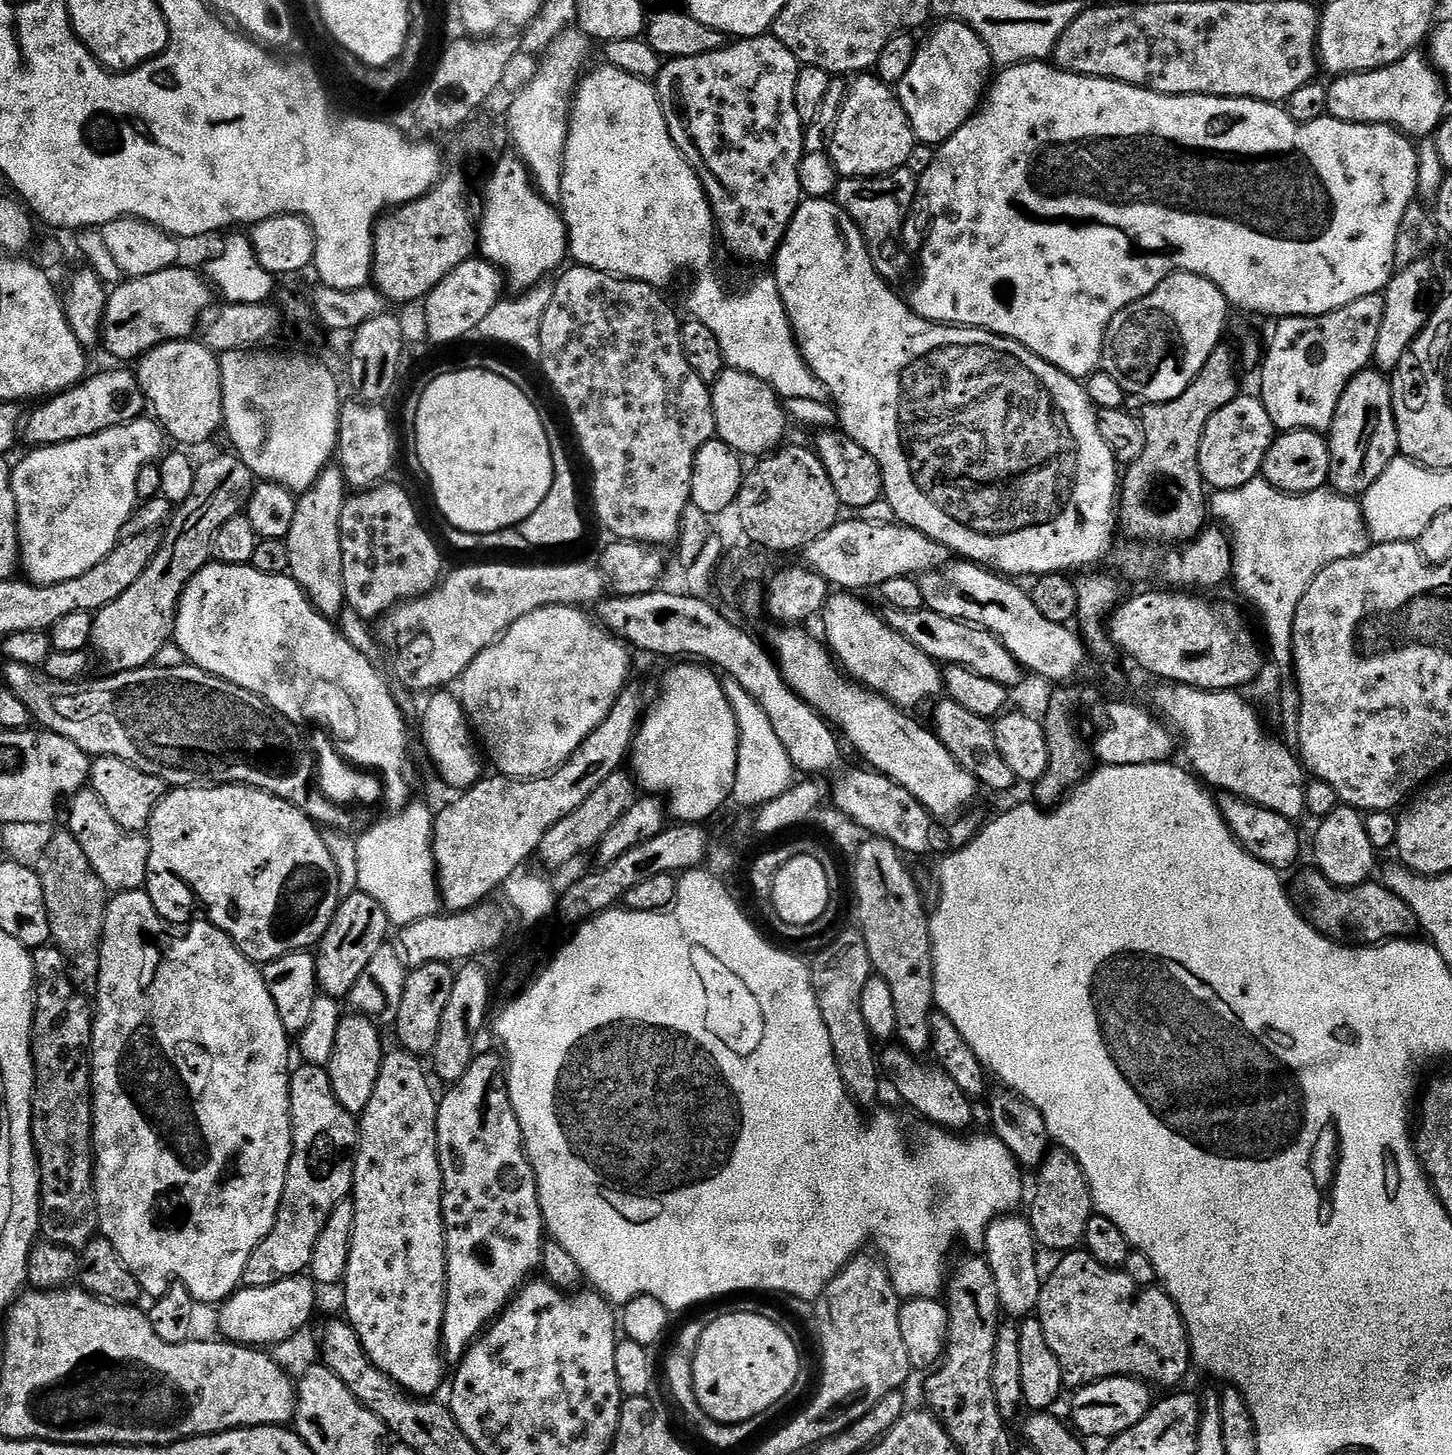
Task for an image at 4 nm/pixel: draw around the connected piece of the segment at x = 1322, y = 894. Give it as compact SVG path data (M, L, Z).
M1311 870L1300 880L1300 892L1308 903L1307 919L1329 938L1340 938L1343 932L1353 932L1357 941L1371 946L1390 940L1408 938L1417 931L1414 910L1398 894L1380 882L1360 884L1356 888L1337 888L1318 870Z

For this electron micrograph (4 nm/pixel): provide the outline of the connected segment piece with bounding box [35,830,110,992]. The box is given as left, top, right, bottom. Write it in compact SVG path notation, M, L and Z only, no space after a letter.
M66 830L55 833L35 869L46 897L51 941L68 959L68 976L80 991L95 991L101 968L100 944L104 936L109 890L102 882L102 878L94 873L89 859L82 851L82 846Z

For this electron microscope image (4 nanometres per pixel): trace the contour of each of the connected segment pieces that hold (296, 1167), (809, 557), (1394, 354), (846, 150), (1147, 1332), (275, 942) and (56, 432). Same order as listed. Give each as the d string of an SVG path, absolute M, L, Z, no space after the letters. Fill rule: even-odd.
M301 1063L300 1069L292 1072L290 1102L292 1103L292 1157L286 1178L286 1190L278 1210L274 1230L254 1250L244 1271L243 1283L250 1288L265 1288L279 1280L299 1276L312 1263L314 1248L328 1219L339 1204L349 1199L352 1179L356 1173L354 1153L358 1147L358 1120L347 1112L334 1094L334 1086L328 1077L327 1067Z
M841 519L839 524L826 530L822 538L810 542L803 549L803 563L815 572L820 572L833 589L847 590L852 594L859 593L859 588L879 589L890 578L916 578L949 563L950 553L946 546L934 542L918 530L905 528L899 522L891 523L875 524L872 520Z
M1421 258L1413 264L1405 264L1393 275L1392 280L1384 289L1384 313L1382 326L1378 326L1378 342L1374 346L1372 364L1375 371L1391 374L1396 371L1404 357L1412 350L1412 343L1420 336L1426 323L1426 311L1420 305L1424 291L1432 284L1431 259Z
M860 74L847 89L844 103L826 149L837 173L844 178L887 176L905 167L910 150L918 143L914 130L902 110L900 97L874 74Z
M1073 1250L1067 1253L1061 1260L1064 1261L1053 1270L1052 1277L1047 1277L1047 1279L1043 1281L1041 1298L1037 1302L1036 1312L1038 1313L1038 1319L1042 1326L1042 1330L1046 1334L1046 1342L1050 1342L1050 1350L1054 1350L1054 1358L1058 1358L1058 1366L1062 1366L1065 1385L1083 1386L1085 1384L1092 1384L1095 1380L1105 1380L1111 1376L1135 1376L1136 1379L1151 1382L1153 1385L1165 1384L1168 1390L1180 1386L1175 1386L1175 1384L1183 1382L1184 1375L1188 1372L1188 1364L1190 1368L1188 1331L1184 1325L1184 1319L1180 1316L1178 1306L1164 1293L1163 1288L1159 1286L1140 1288L1123 1272L1123 1270L1103 1268L1094 1257L1088 1255L1087 1251L1084 1250Z
M217 784L215 786L193 786L190 788L172 788L156 807L152 821L146 829L150 846L150 862L148 863L148 880L145 889L159 916L171 924L181 926L193 921L192 908L200 901L208 911L207 923L221 929L238 946L239 950L252 963L263 966L271 960L282 958L291 952L312 950L324 939L336 911L340 908L342 893L340 890L339 870L335 860L327 849L321 829L302 809L295 808L290 802L278 798L274 794L264 792L260 788L252 788L248 784Z
M116 367L120 368L100 372L97 376L89 375L75 388L37 403L35 405L37 408L29 416L27 413L23 421L23 443L25 440L28 446L47 446L74 442L78 438L86 438L90 434L98 434L102 430L110 430L119 424L129 424L131 420L141 419L146 412L146 399L136 380L135 371L128 369L127 372L124 369L127 367Z

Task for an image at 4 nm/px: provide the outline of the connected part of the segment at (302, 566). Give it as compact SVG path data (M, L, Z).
M329 466L324 469L322 475L316 479L316 485L313 488L309 488L307 492L303 493L296 501L296 509L294 510L294 522L291 523L290 532L286 539L286 545L288 545L288 564L290 569L290 575L292 579L298 582L298 586L308 595L308 601L314 605L316 609L322 613L323 616L329 618L336 618L336 615L340 611L345 611L346 608L346 590L344 589L344 575L342 574L342 510L344 509L344 502L350 495L349 489L344 482L344 474L340 471L339 467Z

